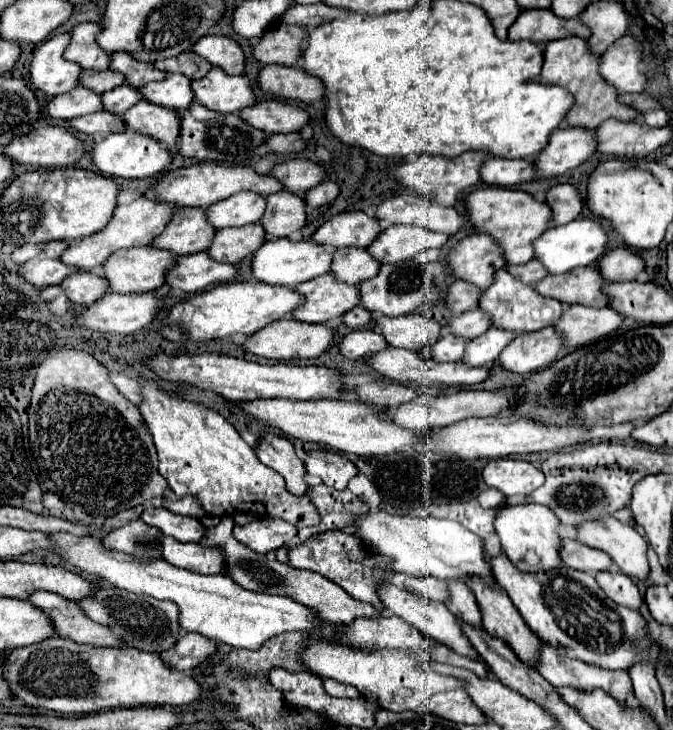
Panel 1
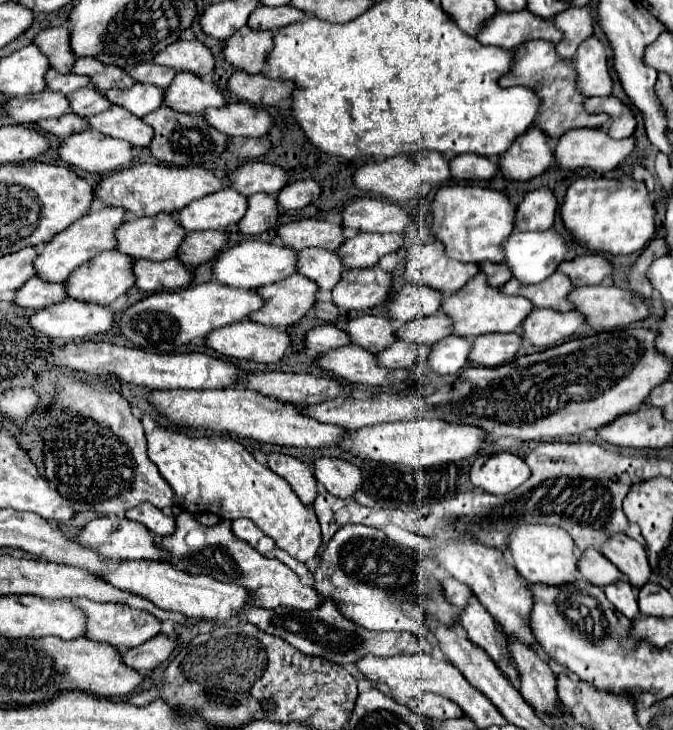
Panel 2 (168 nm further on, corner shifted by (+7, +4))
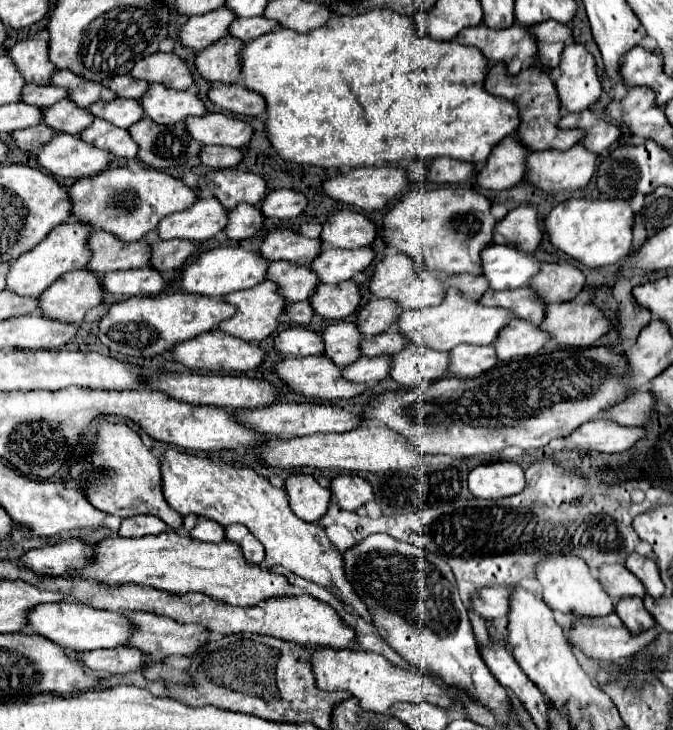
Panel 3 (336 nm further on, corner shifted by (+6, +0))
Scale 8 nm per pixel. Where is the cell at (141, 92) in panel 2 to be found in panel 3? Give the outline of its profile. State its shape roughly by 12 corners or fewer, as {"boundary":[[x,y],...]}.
{"boundary":[[135,99],[97,101],[87,107],[99,119],[129,129],[143,119]]}

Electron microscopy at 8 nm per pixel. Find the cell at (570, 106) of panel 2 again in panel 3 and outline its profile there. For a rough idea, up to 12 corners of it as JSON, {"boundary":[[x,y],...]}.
{"boundary":[[491,65],[485,91],[517,105],[529,151],[565,151],[583,133],[557,129],[555,83],[535,65]]}

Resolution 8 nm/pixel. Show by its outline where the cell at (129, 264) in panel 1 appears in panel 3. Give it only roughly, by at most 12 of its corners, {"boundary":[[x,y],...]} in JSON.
{"boundary":[[87,269],[61,275],[39,297],[43,317],[81,323],[103,301]]}

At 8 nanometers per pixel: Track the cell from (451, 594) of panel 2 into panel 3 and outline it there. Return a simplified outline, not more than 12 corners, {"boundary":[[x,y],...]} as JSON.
{"boundary":[[489,587],[471,605],[487,619],[505,619],[513,587]]}

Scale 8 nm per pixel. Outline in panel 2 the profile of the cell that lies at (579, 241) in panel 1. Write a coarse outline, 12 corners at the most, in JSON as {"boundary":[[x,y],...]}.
{"boundary":[[554,229],[516,231],[504,263],[518,281],[540,283],[566,259]]}

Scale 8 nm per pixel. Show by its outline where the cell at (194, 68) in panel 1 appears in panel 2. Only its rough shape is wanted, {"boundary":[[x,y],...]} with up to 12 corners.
{"boundary":[[144,63],[130,69],[130,75],[140,83],[168,87],[174,69],[164,65]]}

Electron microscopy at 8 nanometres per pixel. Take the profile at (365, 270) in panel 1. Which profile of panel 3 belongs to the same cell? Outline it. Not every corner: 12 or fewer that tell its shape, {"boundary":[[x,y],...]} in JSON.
{"boundary":[[269,263],[285,301],[305,301],[319,285],[309,267]]}

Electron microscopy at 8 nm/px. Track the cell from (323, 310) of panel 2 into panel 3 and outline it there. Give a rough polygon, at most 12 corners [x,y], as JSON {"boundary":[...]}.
{"boundary":[[309,301],[287,303],[283,311],[293,323],[311,323]]}

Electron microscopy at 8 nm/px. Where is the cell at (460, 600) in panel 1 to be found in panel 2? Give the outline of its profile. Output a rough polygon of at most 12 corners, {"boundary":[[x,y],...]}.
{"boundary":[[472,595],[458,615],[468,639],[482,647],[516,685],[518,671],[494,617]]}

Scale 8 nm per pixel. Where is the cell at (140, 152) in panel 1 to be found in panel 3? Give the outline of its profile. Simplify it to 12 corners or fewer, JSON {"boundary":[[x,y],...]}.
{"boundary":[[57,133],[37,153],[53,177],[101,173],[111,155]]}

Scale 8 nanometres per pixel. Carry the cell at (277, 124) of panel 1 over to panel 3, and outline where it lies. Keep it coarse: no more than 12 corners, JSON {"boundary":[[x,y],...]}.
{"boundary":[[223,113],[185,119],[201,145],[243,147],[251,125]]}

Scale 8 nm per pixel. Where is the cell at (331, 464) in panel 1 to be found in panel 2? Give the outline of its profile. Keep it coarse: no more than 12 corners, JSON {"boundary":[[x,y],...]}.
{"boundary":[[338,457],[314,461],[314,477],[336,497],[362,485],[354,463]]}

